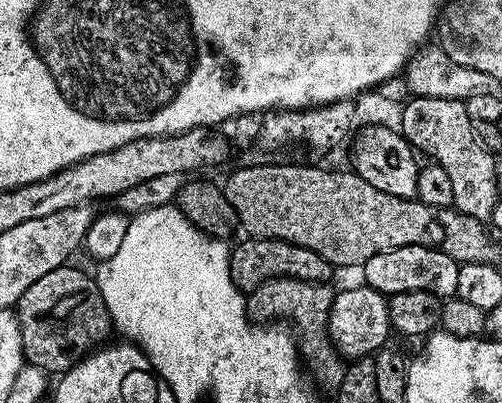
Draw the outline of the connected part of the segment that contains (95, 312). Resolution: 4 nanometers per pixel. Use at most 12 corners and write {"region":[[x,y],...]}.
{"region":[[70,267],[16,305],[25,363],[66,372],[112,332],[97,279]]}

